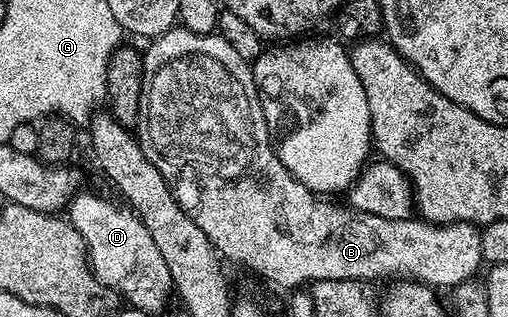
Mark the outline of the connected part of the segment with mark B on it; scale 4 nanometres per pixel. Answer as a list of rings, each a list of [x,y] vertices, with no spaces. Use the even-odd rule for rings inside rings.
[[[176,25],[163,35],[156,35],[150,40],[151,43],[142,52],[143,57],[143,88],[141,89],[141,101],[139,102],[139,121],[137,124],[137,138],[145,157],[149,161],[159,159],[159,155],[167,155],[167,159],[183,159],[183,163],[191,163],[187,171],[195,171],[195,163],[203,163],[207,171],[223,171],[227,175],[227,256],[228,260],[236,259],[239,263],[244,263],[251,271],[260,271],[271,283],[276,283],[279,287],[289,287],[288,289],[299,289],[304,285],[310,285],[317,281],[345,281],[346,279],[387,279],[392,277],[410,277],[412,280],[425,283],[428,287],[436,289],[454,289],[459,283],[465,282],[476,274],[475,270],[483,263],[481,253],[482,230],[474,223],[429,223],[422,217],[412,217],[405,220],[389,220],[388,218],[374,216],[373,213],[361,212],[343,205],[337,207],[333,203],[326,203],[326,198],[317,197],[316,192],[310,191],[279,159],[275,152],[275,144],[270,129],[267,128],[265,113],[261,109],[260,93],[255,88],[255,72],[252,64],[248,60],[241,58],[237,54],[237,49],[229,45],[222,35],[212,33],[202,35],[193,33],[182,25]]]

